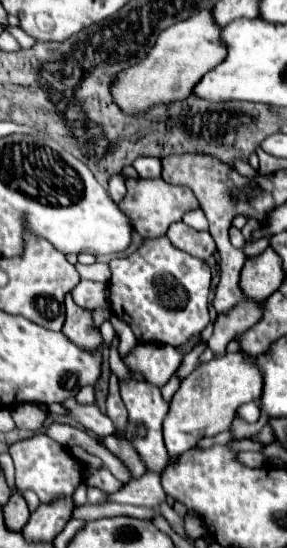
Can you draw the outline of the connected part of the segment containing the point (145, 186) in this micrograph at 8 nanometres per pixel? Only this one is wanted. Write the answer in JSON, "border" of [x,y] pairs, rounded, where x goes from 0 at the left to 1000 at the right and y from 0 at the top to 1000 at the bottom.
{"border":[[[446,325],[439,343],[446,343],[446,354],[432,358],[432,365],[411,376],[453,398],[460,412],[474,416],[474,423],[495,434],[516,434],[516,431],[537,434],[544,427],[571,427],[599,405],[620,405],[620,401],[634,401],[634,394],[648,387],[697,380],[690,361],[676,358],[676,350],[662,343],[599,339],[599,336],[578,336],[557,325],[551,328],[467,328],[467,325]]]}

